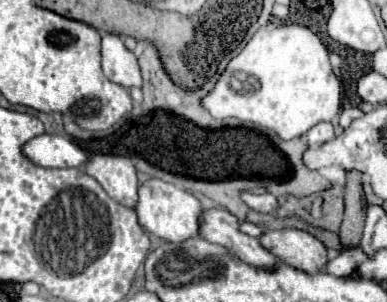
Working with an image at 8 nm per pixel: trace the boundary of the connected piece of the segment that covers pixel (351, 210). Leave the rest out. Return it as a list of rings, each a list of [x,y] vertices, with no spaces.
[[[347,172],[347,184],[345,184],[345,216],[339,230],[339,238],[345,246],[359,244],[363,236],[365,226],[365,198],[363,198],[363,186],[361,186],[361,174],[359,172]]]

